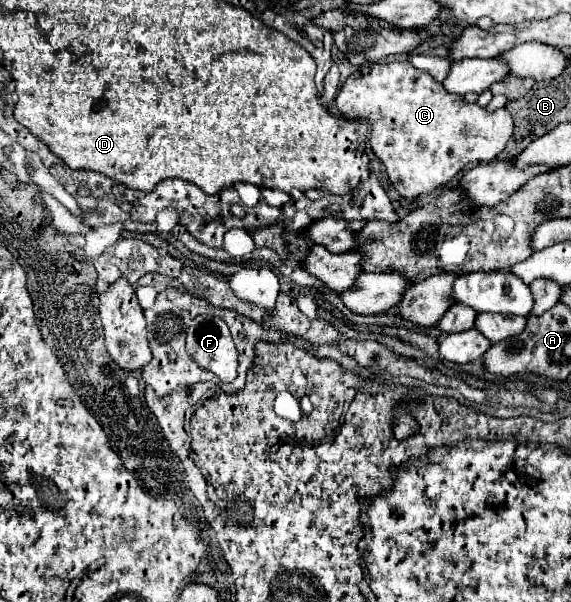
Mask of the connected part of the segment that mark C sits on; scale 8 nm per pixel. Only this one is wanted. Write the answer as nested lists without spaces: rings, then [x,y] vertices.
[[[398,60],[378,62],[366,74],[348,76],[334,104],[344,118],[366,118],[370,122],[370,146],[386,166],[392,186],[406,200],[432,194],[466,166],[496,160],[514,132],[514,122],[506,108],[486,112],[478,104],[468,104],[462,96],[446,94],[444,86],[428,72]]]

